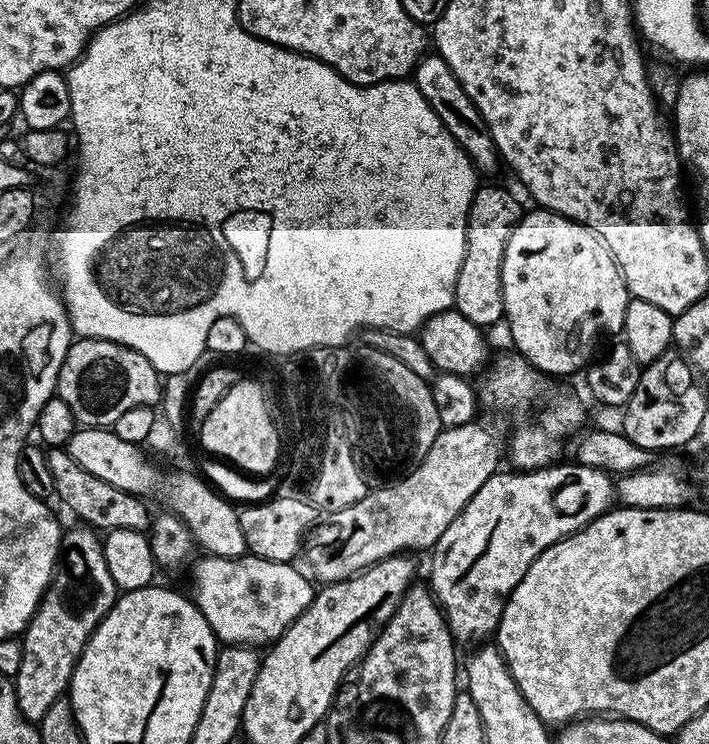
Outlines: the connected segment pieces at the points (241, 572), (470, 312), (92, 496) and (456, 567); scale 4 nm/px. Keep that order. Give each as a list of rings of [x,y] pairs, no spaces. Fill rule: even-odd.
[[[207,554],[201,557],[191,565],[190,596],[221,645],[271,646],[310,606],[313,581],[304,577],[295,563],[270,562],[251,554],[235,560]]]
[[[496,184],[477,187],[468,207],[466,246],[454,290],[454,308],[482,330],[504,320],[502,258],[506,254],[506,242],[510,242],[510,234],[521,215],[519,198]]]
[[[48,448],[50,474],[54,474],[54,496],[61,500],[74,515],[77,521],[83,522],[93,530],[101,533],[110,530],[138,530],[147,533],[152,526],[153,513],[143,499],[126,490],[118,490],[118,486],[110,486],[110,482],[102,482],[102,478],[94,478],[83,466],[78,466],[74,458],[64,448]]]
[[[557,462],[548,465],[547,468],[535,468],[533,472],[521,472],[519,470],[497,471],[478,488],[477,494],[471,498],[470,502],[459,512],[458,518],[454,520],[443,531],[442,537],[433,545],[430,555],[432,555],[432,580],[430,579],[430,587],[432,593],[436,595],[436,601],[440,603],[440,609],[444,611],[444,617],[448,623],[448,628],[452,631],[452,639],[457,645],[472,644],[479,645],[481,642],[487,641],[489,637],[495,633],[496,627],[500,624],[502,618],[502,610],[506,606],[506,602],[510,598],[510,594],[514,590],[514,586],[518,586],[518,582],[522,582],[522,578],[526,574],[526,570],[530,570],[530,566],[539,556],[545,552],[552,544],[556,544],[560,540],[564,540],[567,536],[577,532],[580,528],[584,528],[592,520],[597,520],[599,516],[603,516],[609,511],[614,504],[614,480],[609,473],[604,472],[601,468],[591,468],[585,464],[575,462]]]

